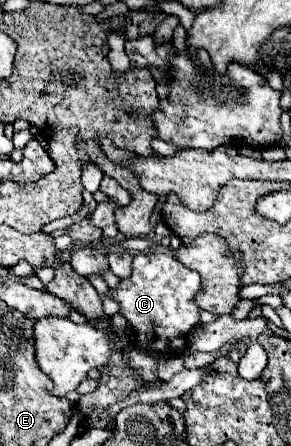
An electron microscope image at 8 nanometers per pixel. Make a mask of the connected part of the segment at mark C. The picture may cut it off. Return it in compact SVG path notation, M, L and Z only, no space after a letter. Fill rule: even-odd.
M140 252L134 256L132 274L128 278L122 278L118 288L110 288L108 296L118 302L120 314L128 320L130 326L130 340L132 344L148 354L162 354L162 356L178 356L188 350L188 332L200 324L200 306L196 304L196 296L202 292L202 278L198 272L186 268L182 262L178 262L170 252Z

